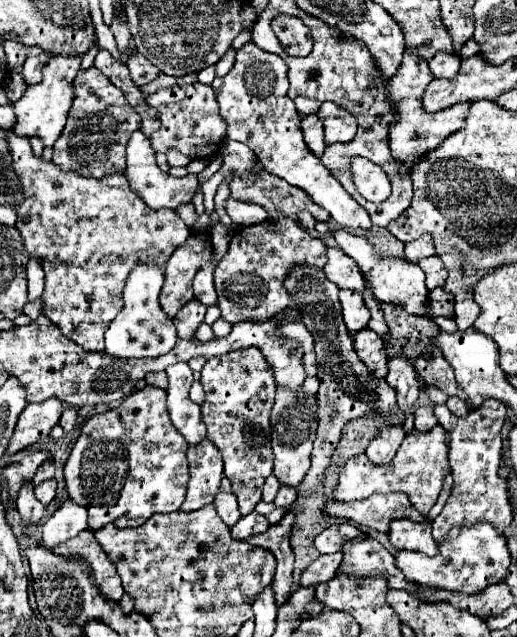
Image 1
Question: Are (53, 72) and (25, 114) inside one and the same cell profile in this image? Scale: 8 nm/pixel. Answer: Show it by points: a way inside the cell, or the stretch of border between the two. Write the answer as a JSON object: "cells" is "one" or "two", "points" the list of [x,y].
{"cells":"one","points":[[40,94]]}

